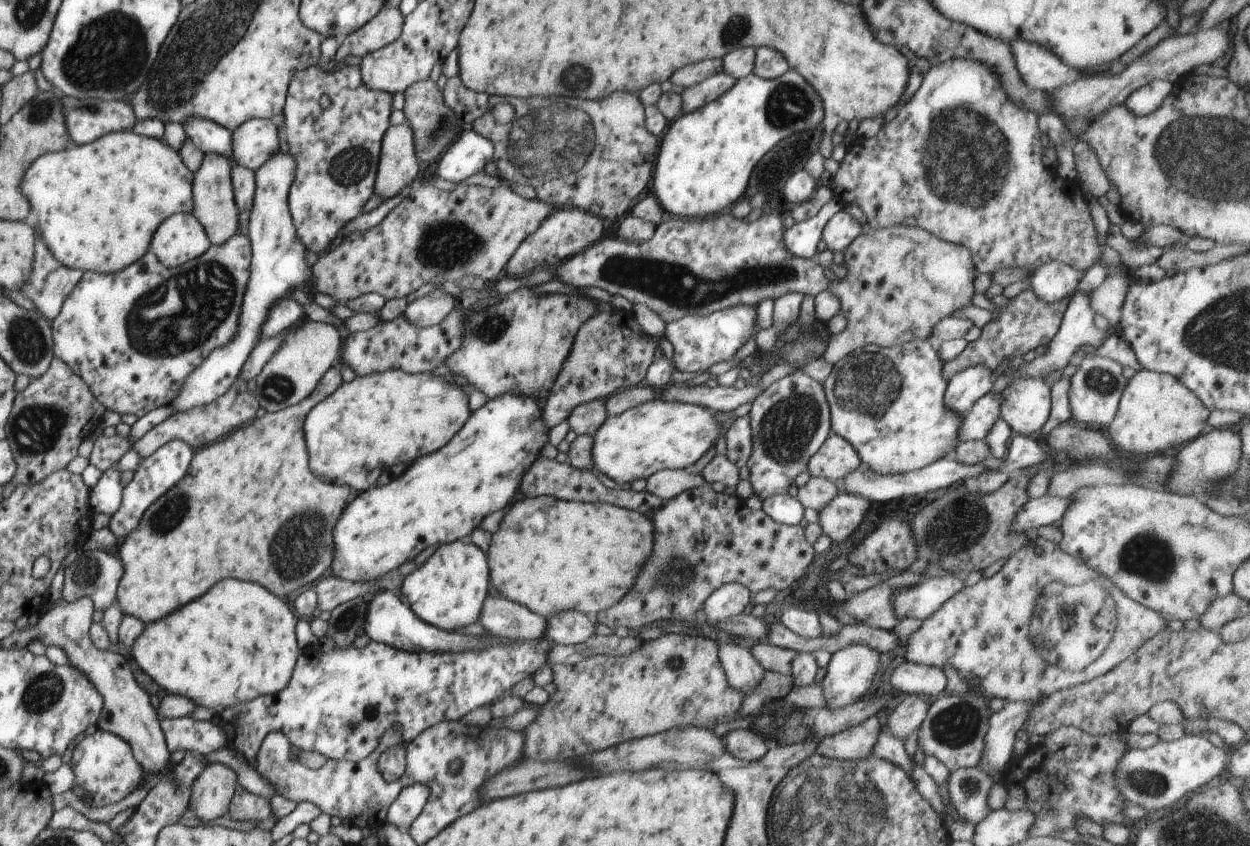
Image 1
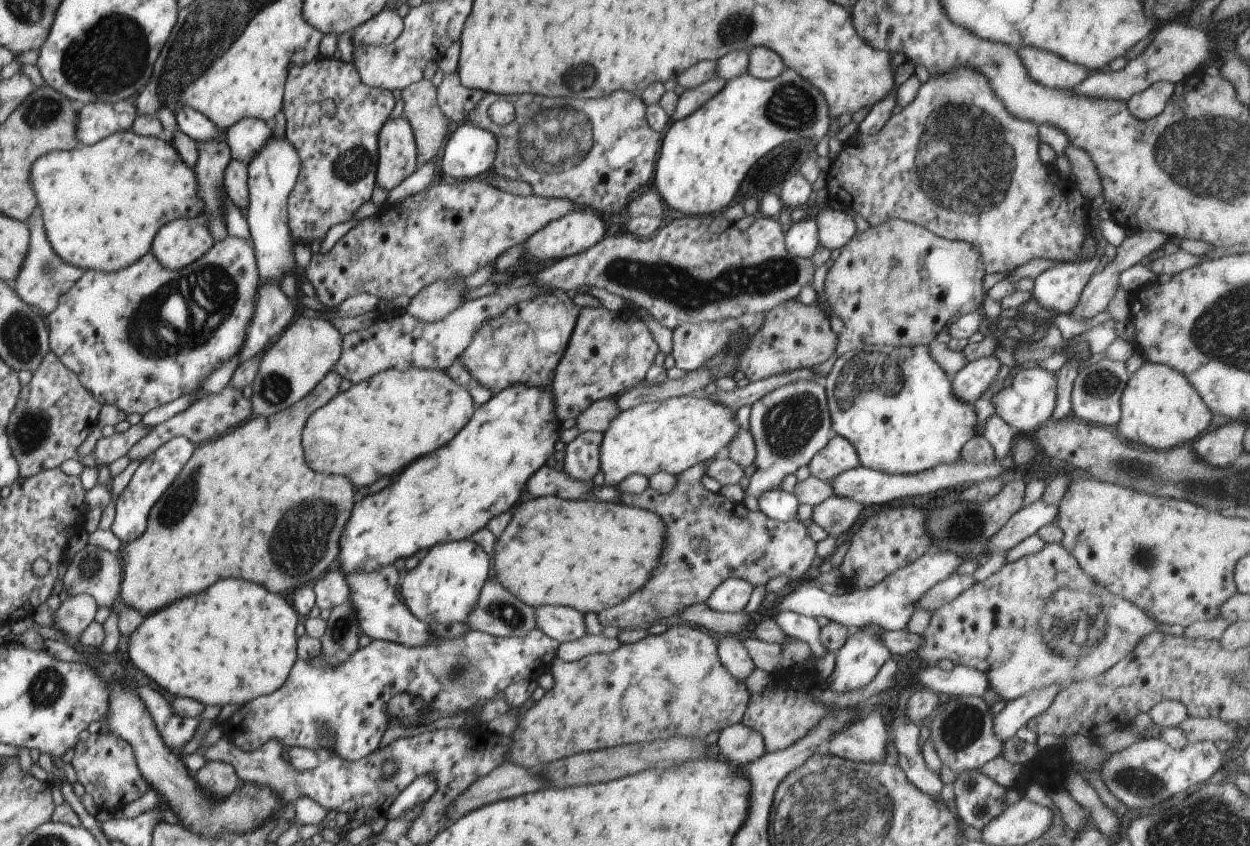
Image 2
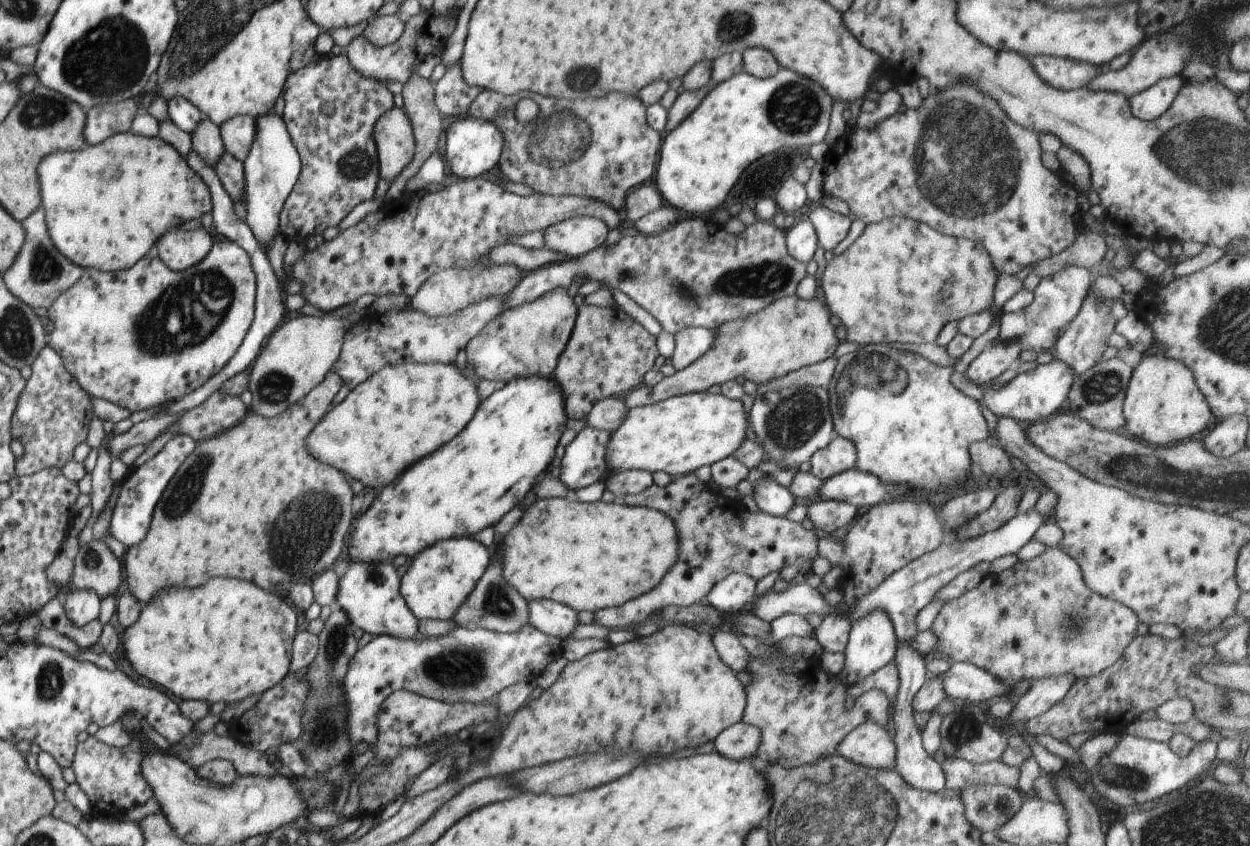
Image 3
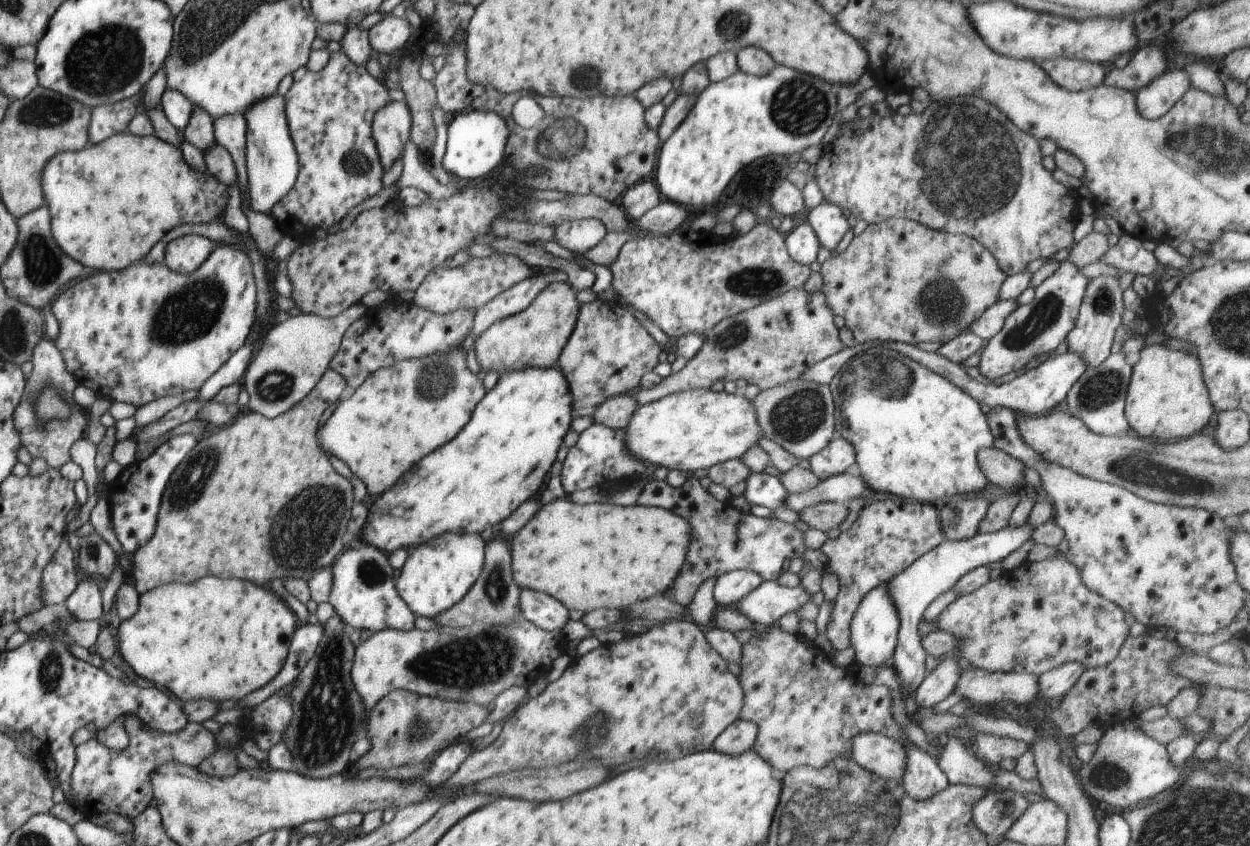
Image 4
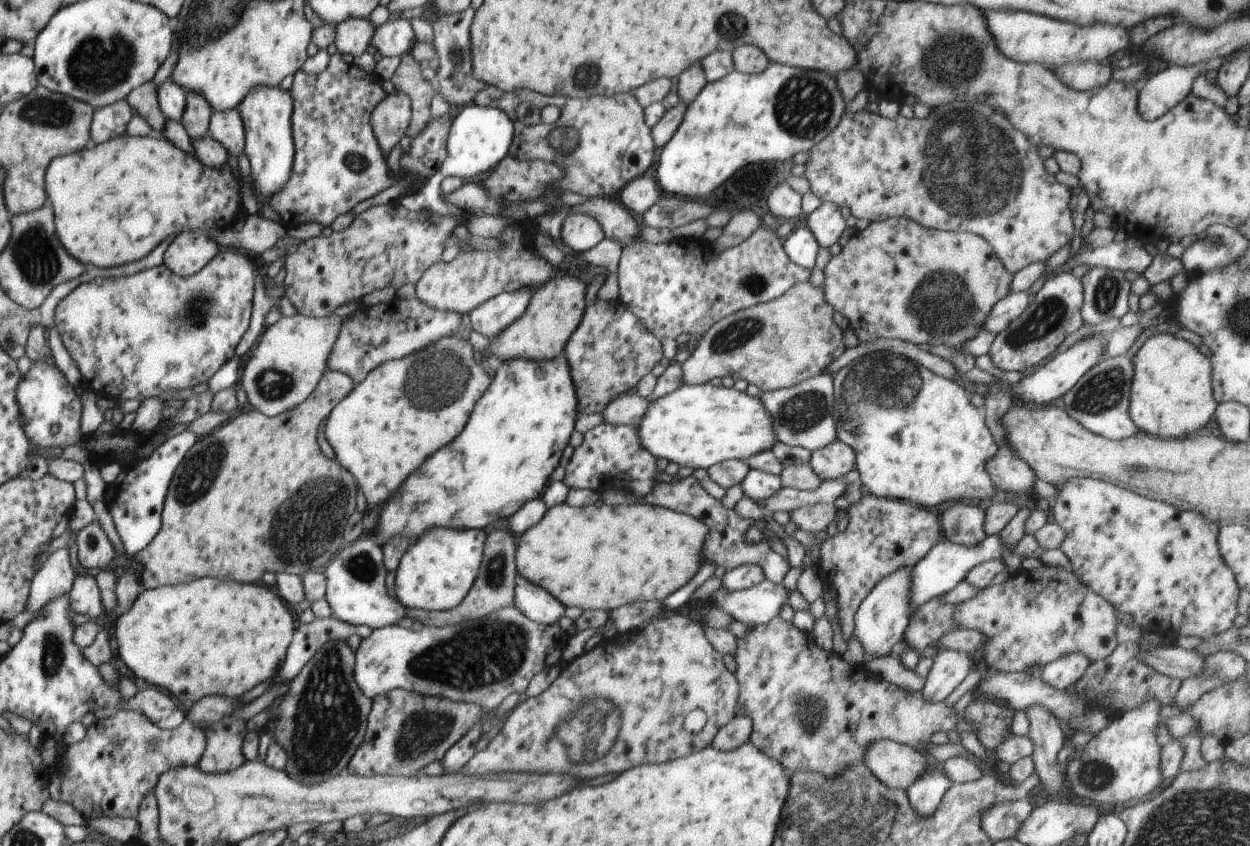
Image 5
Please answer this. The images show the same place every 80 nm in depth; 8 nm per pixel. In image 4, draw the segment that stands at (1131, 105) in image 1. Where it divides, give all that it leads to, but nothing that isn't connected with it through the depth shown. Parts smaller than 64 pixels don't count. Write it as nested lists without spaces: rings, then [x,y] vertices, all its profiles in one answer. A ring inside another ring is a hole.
[[[1183,67],[1164,71],[1135,93],[1137,111],[1146,119],[1164,116],[1191,87],[1191,78]]]

